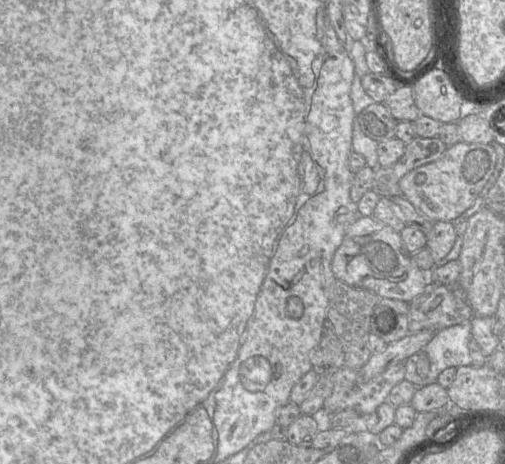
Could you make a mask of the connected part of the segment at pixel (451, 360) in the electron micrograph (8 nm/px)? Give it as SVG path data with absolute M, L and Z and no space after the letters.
M470 322L437 330L423 349L430 362L427 378L422 379L415 372L416 357L410 357L405 361L405 380L411 382L416 388L422 388L437 382L438 376L449 367L472 365L469 353L470 338Z

